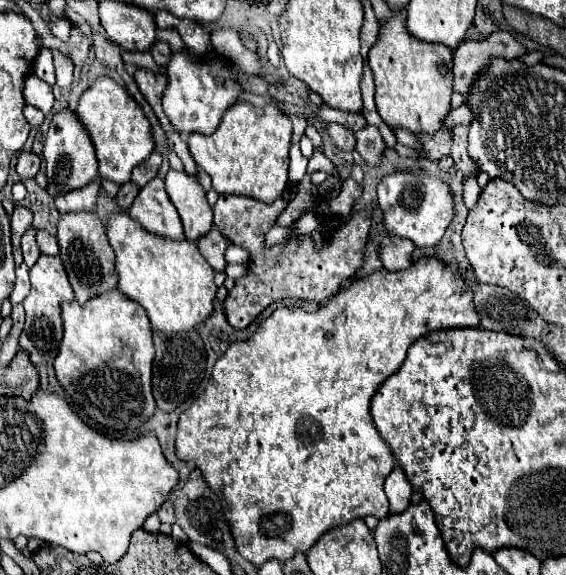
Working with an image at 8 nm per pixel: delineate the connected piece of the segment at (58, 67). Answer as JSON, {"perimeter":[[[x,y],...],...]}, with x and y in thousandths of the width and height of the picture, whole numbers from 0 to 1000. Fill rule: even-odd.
{"perimeter":[[[97,92],[97,127],[101,127],[101,148],[108,155],[125,151],[129,144],[129,106],[122,99],[111,99],[108,92]]]}

